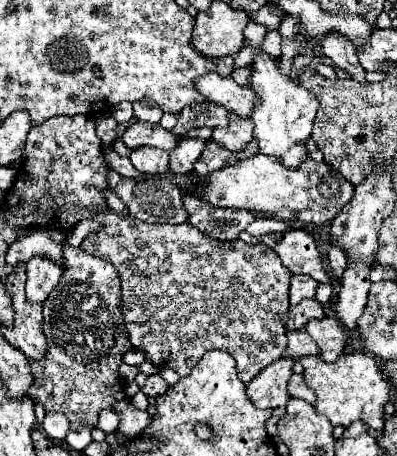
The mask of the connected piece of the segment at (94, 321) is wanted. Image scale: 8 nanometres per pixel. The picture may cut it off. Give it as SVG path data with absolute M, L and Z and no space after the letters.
M65 244L65 260L67 266L59 286L51 292L51 298L43 302L43 334L47 338L47 354L43 362L29 362L31 372L35 374L35 388L31 388L31 396L43 404L45 412L65 414L71 422L71 430L81 430L85 426L91 428L97 424L97 416L103 410L113 410L119 414L119 432L127 438L135 438L147 428L151 416L149 412L139 412L131 404L131 398L123 390L125 382L119 378L123 356L133 348L121 312L121 282L115 282L115 274L107 274L105 260L85 254L81 248Z

